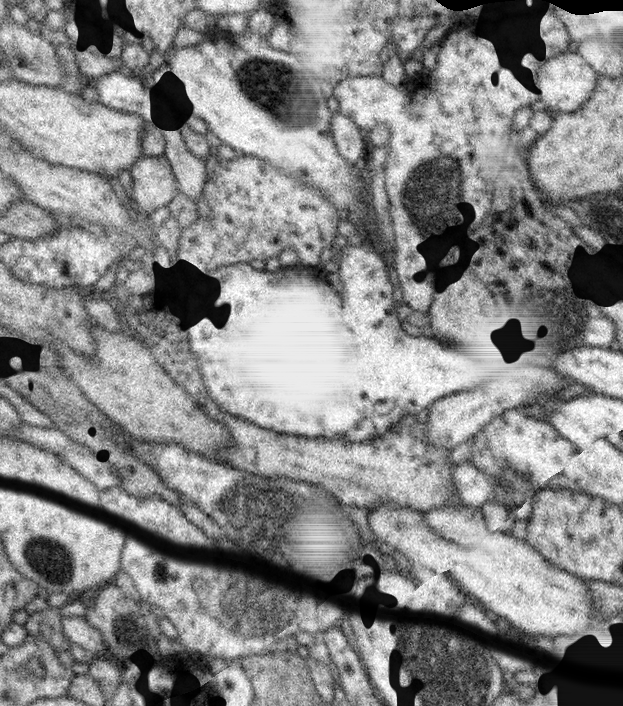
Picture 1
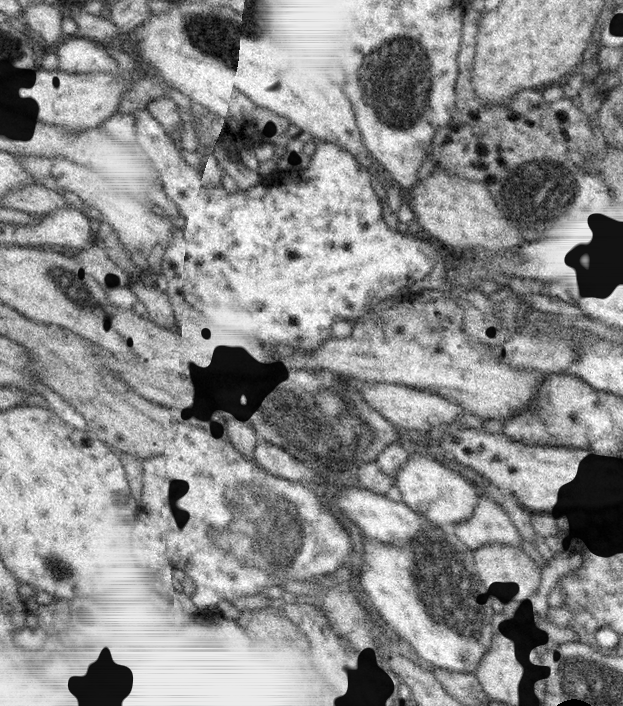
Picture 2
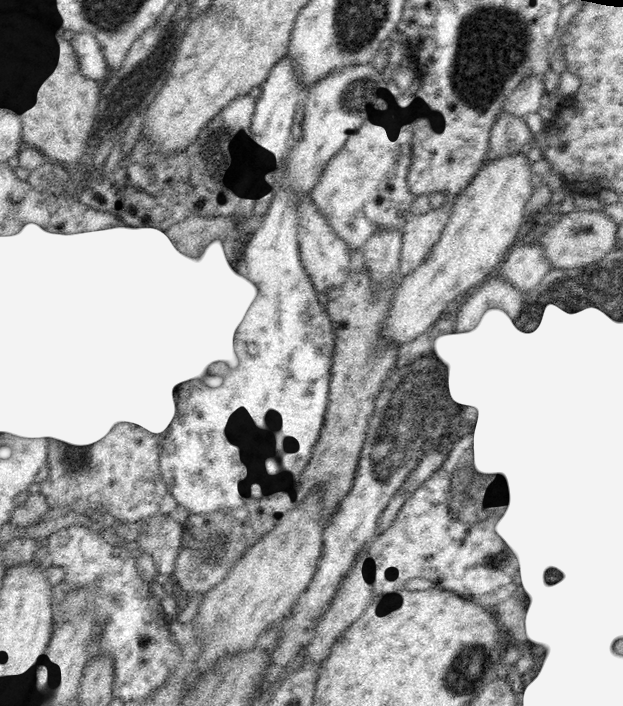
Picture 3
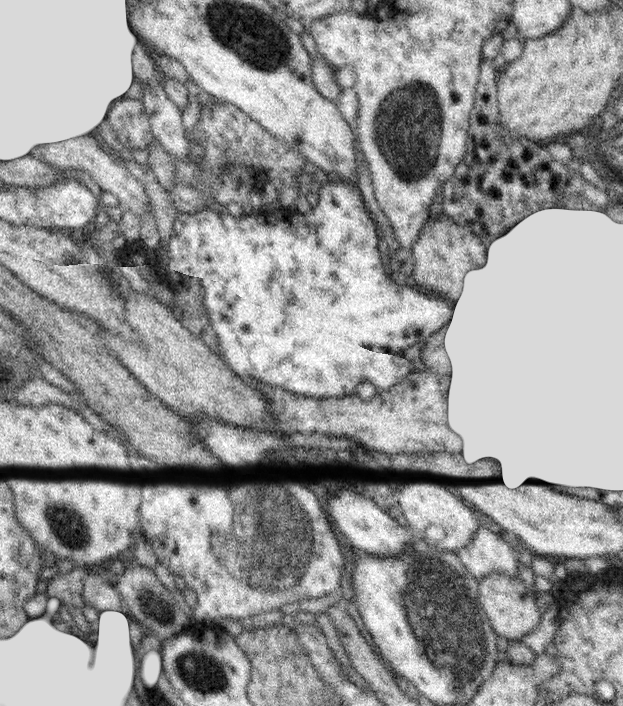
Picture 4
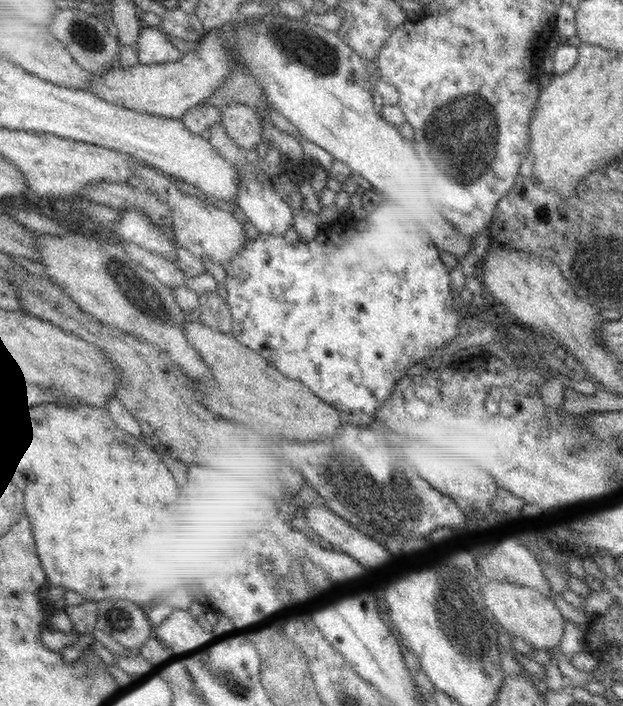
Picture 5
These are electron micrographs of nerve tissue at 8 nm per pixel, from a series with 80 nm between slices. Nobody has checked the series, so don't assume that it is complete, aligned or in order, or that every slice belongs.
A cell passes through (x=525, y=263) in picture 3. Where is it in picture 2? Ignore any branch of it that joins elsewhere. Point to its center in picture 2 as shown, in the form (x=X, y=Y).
(x=489, y=524)

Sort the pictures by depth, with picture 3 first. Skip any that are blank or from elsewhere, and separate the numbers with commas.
3, 1, 4, 2, 5

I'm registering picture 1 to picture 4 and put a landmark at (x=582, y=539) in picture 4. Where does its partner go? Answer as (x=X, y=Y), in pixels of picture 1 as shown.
(x=573, y=620)

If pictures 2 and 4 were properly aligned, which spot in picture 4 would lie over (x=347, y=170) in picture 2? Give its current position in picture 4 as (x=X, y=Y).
(x=353, y=216)

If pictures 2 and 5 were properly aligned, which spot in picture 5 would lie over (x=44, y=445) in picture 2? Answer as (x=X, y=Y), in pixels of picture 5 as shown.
(x=95, y=448)

